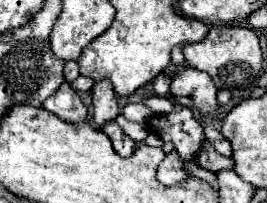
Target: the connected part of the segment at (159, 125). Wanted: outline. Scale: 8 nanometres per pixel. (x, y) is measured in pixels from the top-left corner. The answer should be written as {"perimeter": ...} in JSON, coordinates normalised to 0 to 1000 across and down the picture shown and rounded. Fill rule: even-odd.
{"perimeter":[[[652,507],[644,557],[569,567],[547,586],[547,626],[562,655],[584,655],[614,695],[644,695],[689,793],[727,783],[757,695],[772,685],[749,606],[719,576],[719,547],[674,507]]]}

